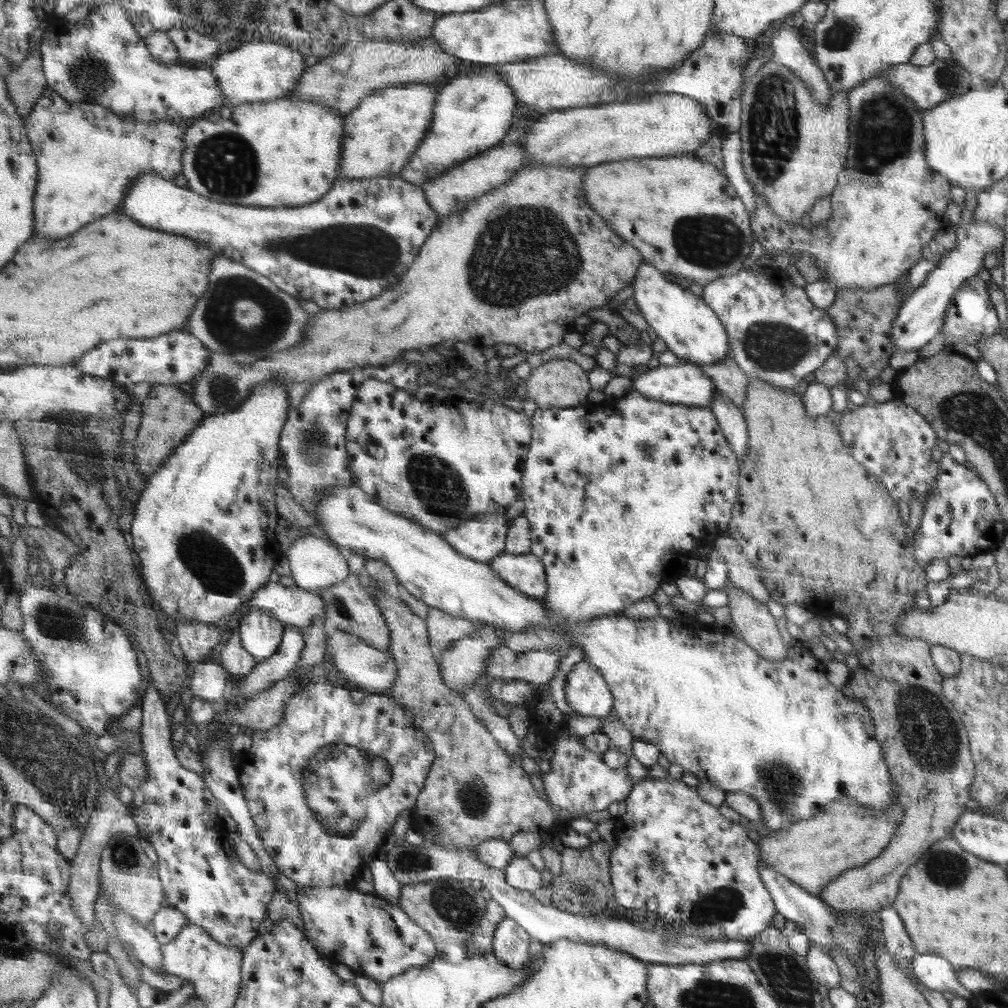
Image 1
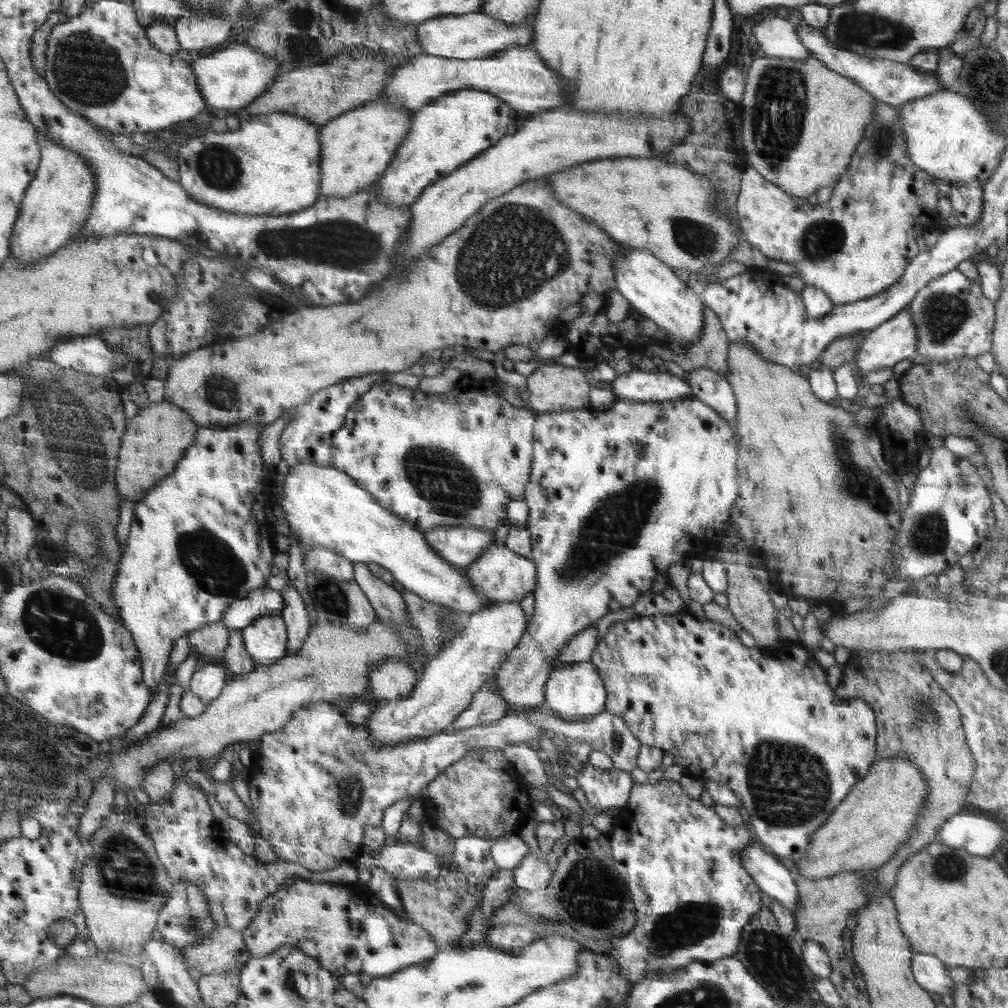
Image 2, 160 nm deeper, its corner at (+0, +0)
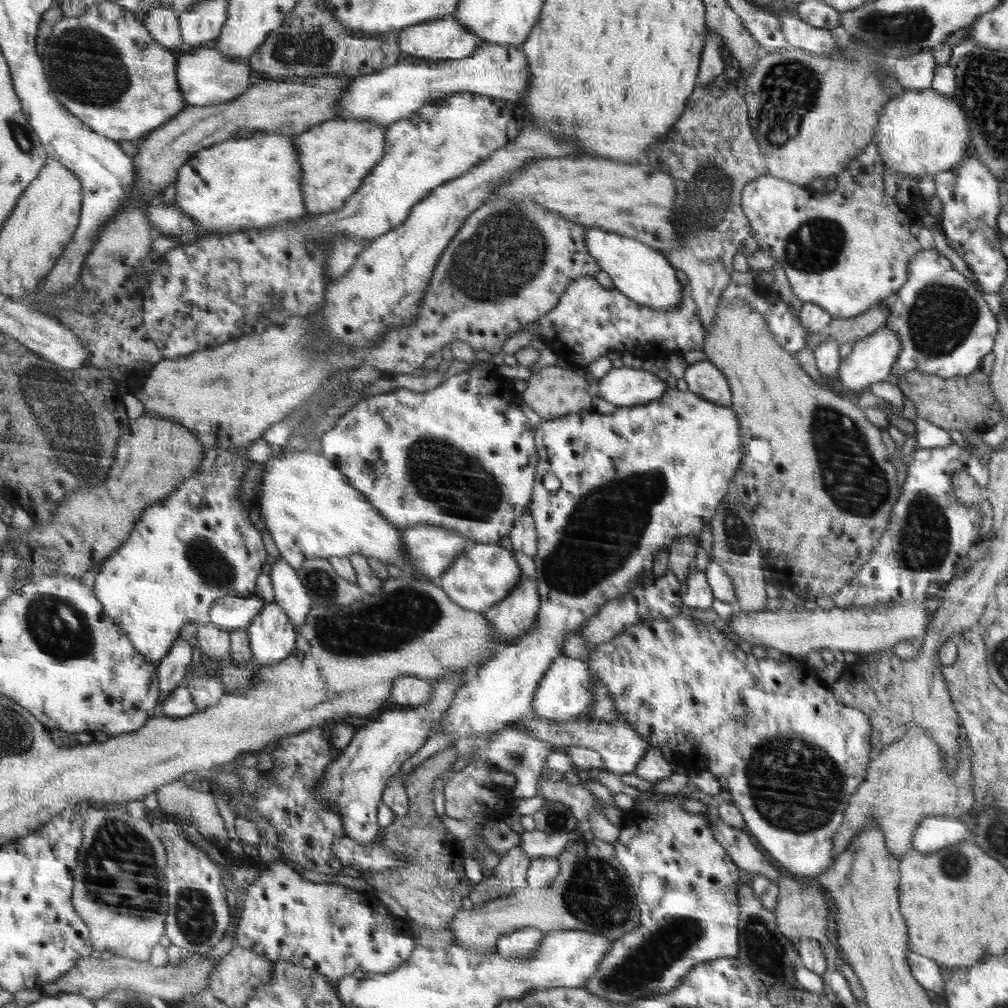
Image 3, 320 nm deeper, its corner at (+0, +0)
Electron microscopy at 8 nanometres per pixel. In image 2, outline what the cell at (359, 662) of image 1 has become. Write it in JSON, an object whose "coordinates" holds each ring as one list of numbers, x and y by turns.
{"coordinates":[[384,659,369,674,372,698,378,702,410,696,417,681,417,674,398,659]]}

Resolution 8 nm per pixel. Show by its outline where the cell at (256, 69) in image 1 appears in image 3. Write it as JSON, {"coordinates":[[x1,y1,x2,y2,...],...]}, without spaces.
{"coordinates":[[209,47,194,54,178,56,177,74,186,106,205,107,227,104,236,100,238,96,251,88,249,76,254,73,248,57,230,58,229,55,222,54,220,50]]}

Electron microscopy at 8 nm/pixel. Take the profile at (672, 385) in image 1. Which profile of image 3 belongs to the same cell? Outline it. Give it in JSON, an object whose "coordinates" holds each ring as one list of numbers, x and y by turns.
{"coordinates":[[612,367,595,387,596,396,618,407,634,407,657,401,668,393,667,382,655,374,629,367]]}

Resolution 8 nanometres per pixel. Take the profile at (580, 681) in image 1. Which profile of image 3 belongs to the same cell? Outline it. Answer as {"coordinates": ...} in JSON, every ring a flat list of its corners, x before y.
{"coordinates":[[563,656,553,663,552,668,542,678,531,708,535,715,551,721,572,721,586,714,592,708,594,701,596,697,594,697,592,668,589,663]]}

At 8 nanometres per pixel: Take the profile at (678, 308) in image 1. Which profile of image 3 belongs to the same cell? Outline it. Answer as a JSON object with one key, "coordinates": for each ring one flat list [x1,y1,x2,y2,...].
{"coordinates":[[589,227,586,243,589,253,597,259,601,269,608,272,615,280,616,288,628,298,662,312,673,311,684,302,685,284,678,280,676,268,669,259,654,247,638,239,596,227]]}

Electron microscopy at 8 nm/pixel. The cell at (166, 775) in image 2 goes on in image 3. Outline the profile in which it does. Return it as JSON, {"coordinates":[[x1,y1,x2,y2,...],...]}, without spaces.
{"coordinates":[[183,778,161,786,156,793,158,804,165,813,178,814,188,830,199,831,210,842,226,848,228,833,212,795,191,789]]}

